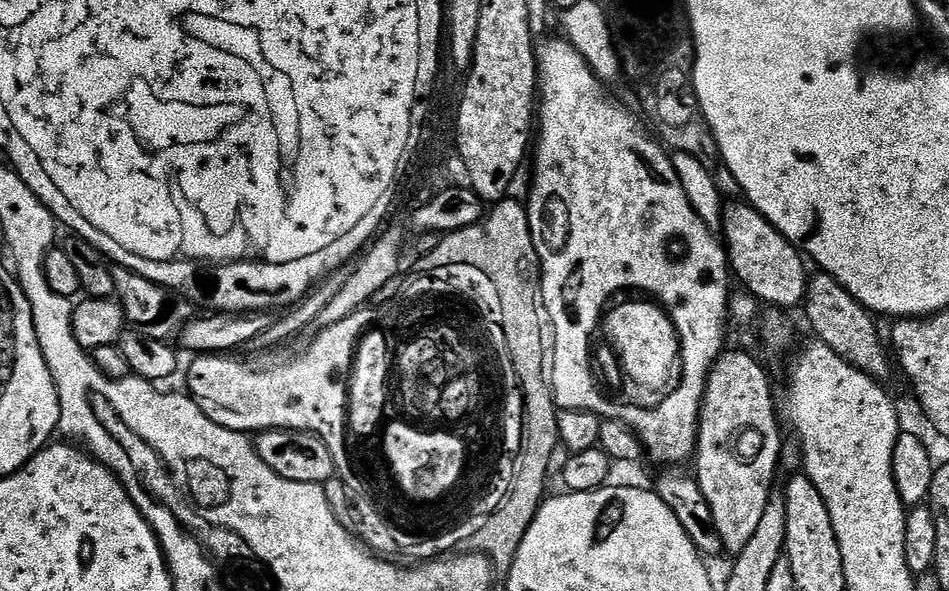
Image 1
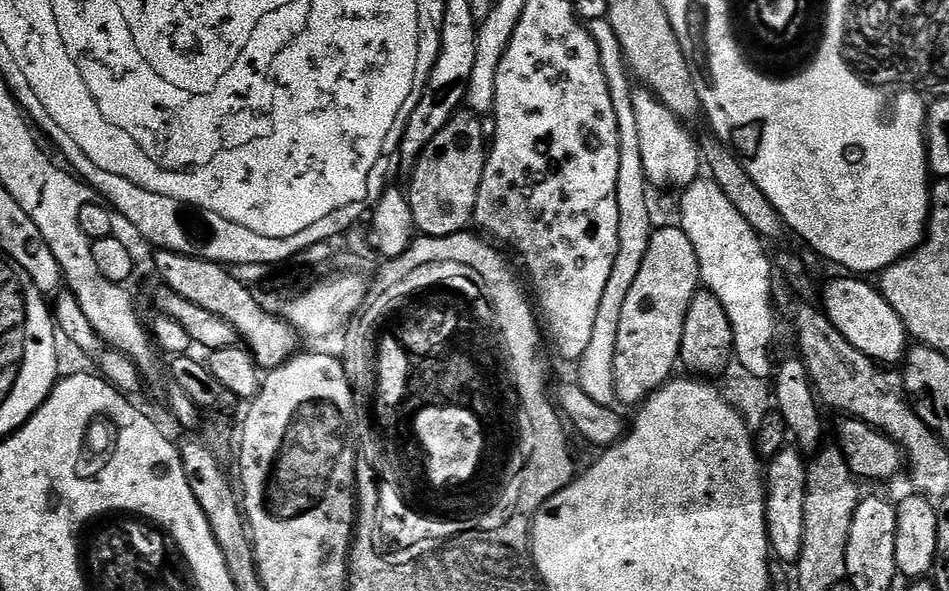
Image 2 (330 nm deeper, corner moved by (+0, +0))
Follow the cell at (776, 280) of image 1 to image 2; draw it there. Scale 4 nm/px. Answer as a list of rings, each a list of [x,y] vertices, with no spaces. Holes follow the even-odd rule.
[[[852,274],[841,275],[841,280],[829,279],[822,288],[822,311],[828,321],[834,325],[862,354],[884,366],[896,366],[903,361],[910,337],[904,328],[902,318],[886,301],[879,287],[867,284],[867,279]],[[829,283],[829,284],[828,284]],[[828,284],[828,285],[827,285]],[[825,286],[825,288],[824,288]]]

